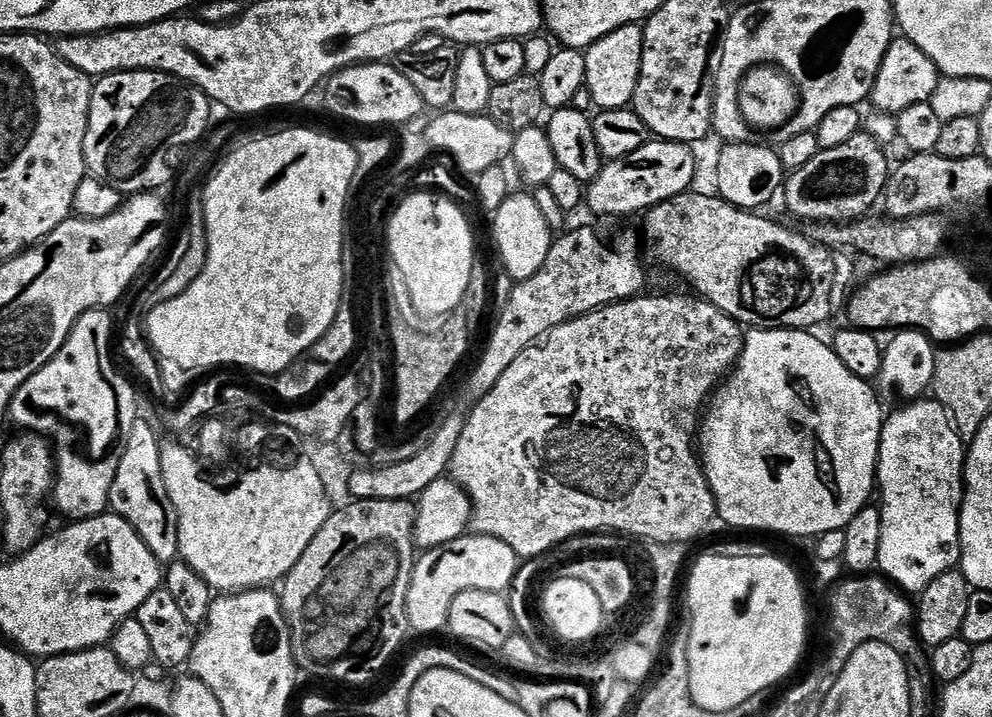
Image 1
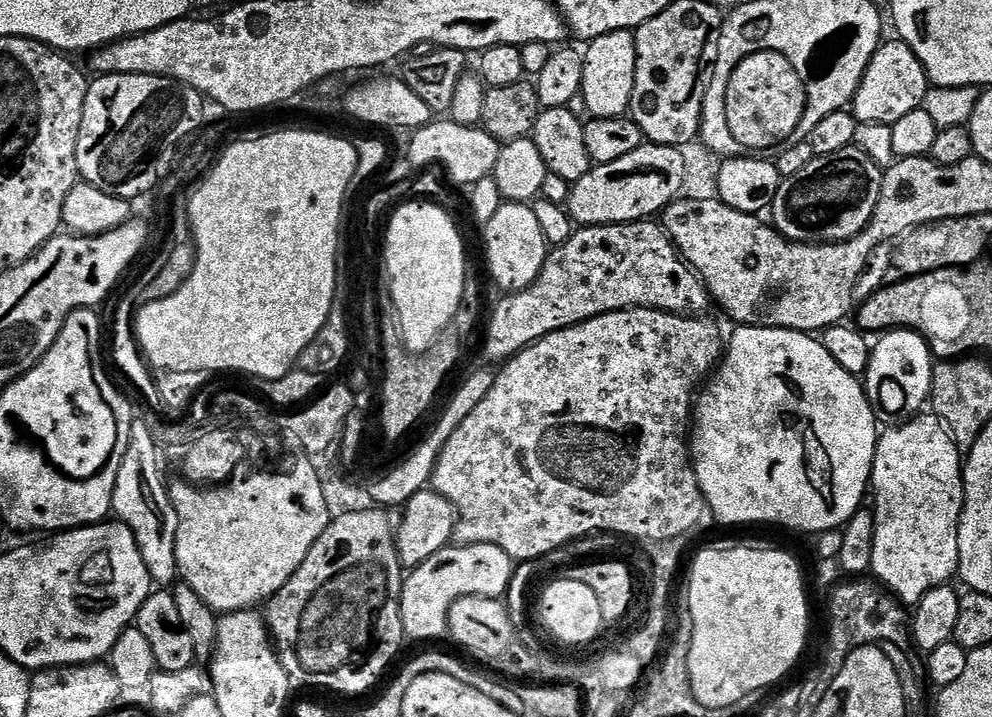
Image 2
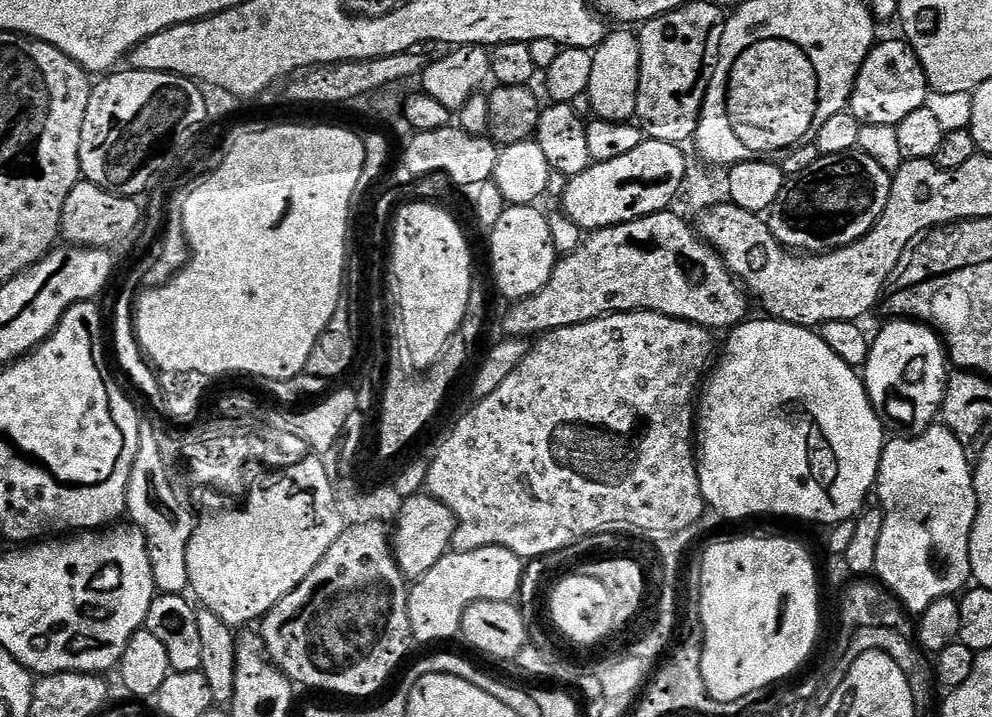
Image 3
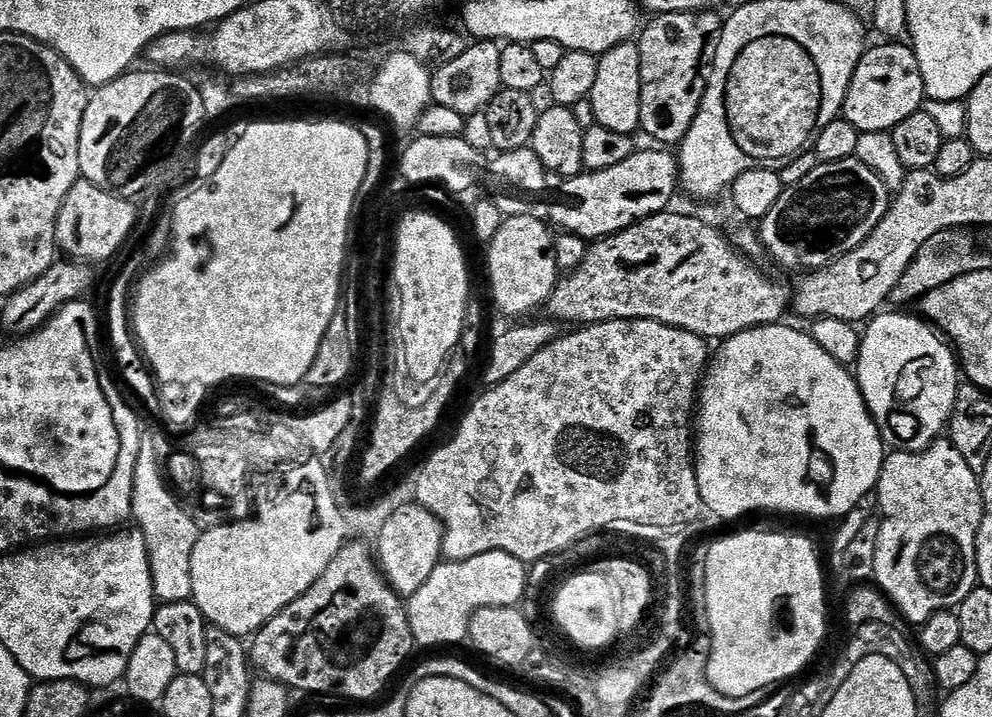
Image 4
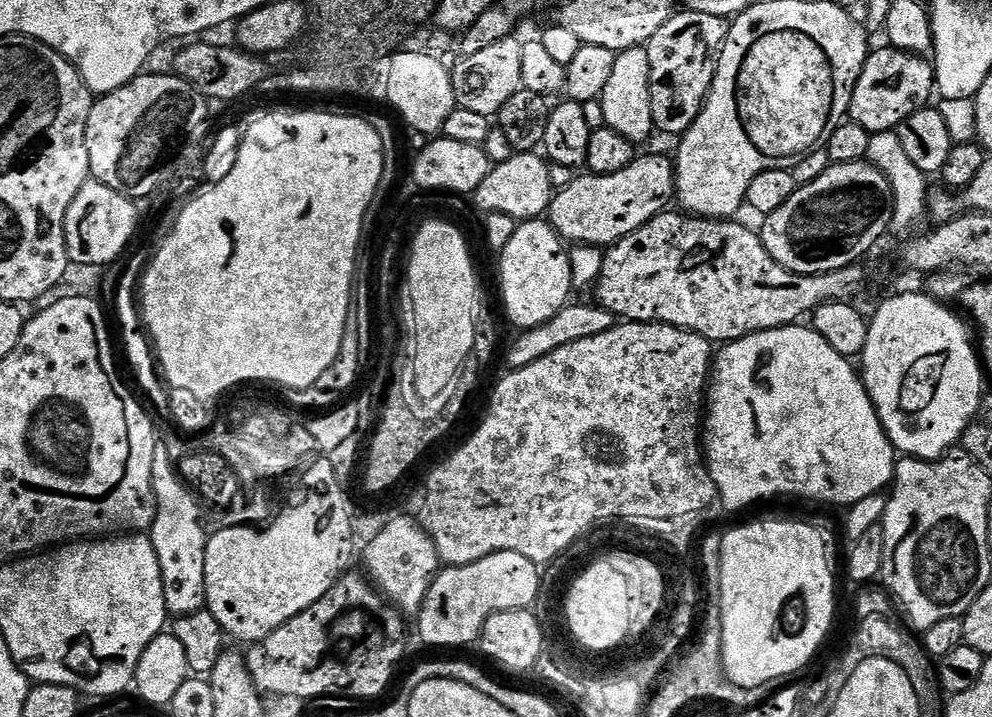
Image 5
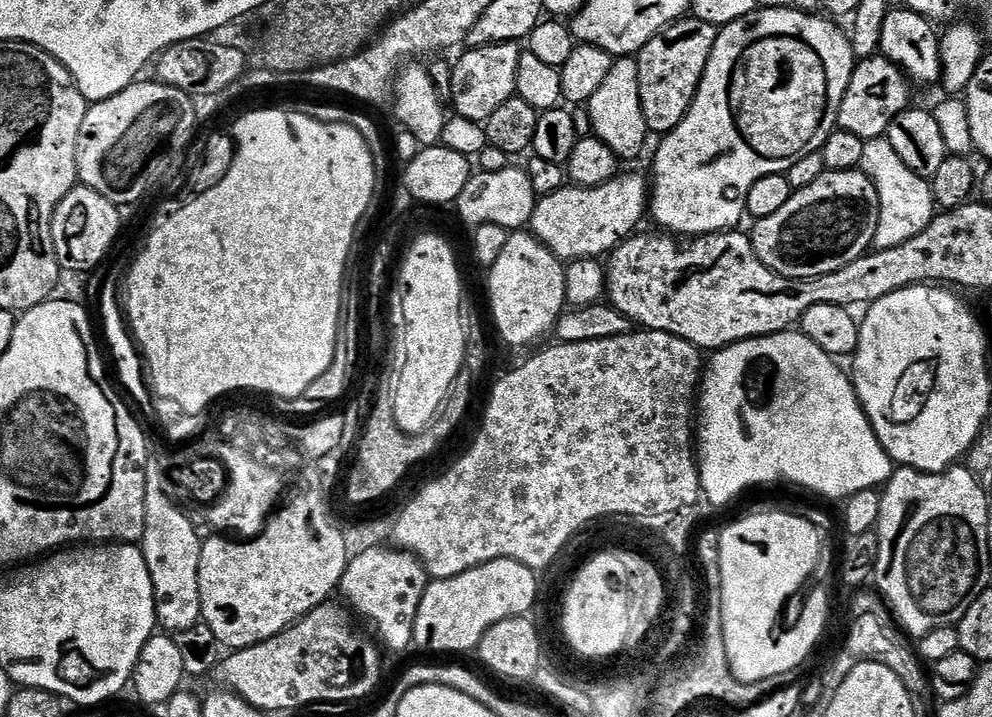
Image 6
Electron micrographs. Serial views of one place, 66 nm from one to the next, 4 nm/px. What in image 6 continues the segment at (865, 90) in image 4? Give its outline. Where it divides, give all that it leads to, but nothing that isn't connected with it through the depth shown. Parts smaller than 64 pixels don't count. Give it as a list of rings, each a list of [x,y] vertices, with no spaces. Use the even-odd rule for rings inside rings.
[[[877,54],[857,63],[850,78],[850,86],[838,110],[837,125],[850,134],[858,134],[864,141],[883,137],[888,127],[909,107],[910,81],[901,68],[892,64],[884,55]]]

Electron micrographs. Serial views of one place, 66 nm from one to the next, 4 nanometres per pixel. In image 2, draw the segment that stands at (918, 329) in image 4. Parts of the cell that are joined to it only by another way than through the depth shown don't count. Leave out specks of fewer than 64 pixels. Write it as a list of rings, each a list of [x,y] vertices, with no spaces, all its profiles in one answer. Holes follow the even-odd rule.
[[[889,330],[879,337],[880,345],[877,343],[872,351],[872,361],[868,364],[866,380],[876,387],[875,399],[878,401],[878,408],[881,413],[888,416],[900,416],[899,418],[911,418],[921,411],[925,403],[929,403],[932,394],[932,383],[936,377],[936,364],[934,353],[925,337],[919,332],[911,330]]]

